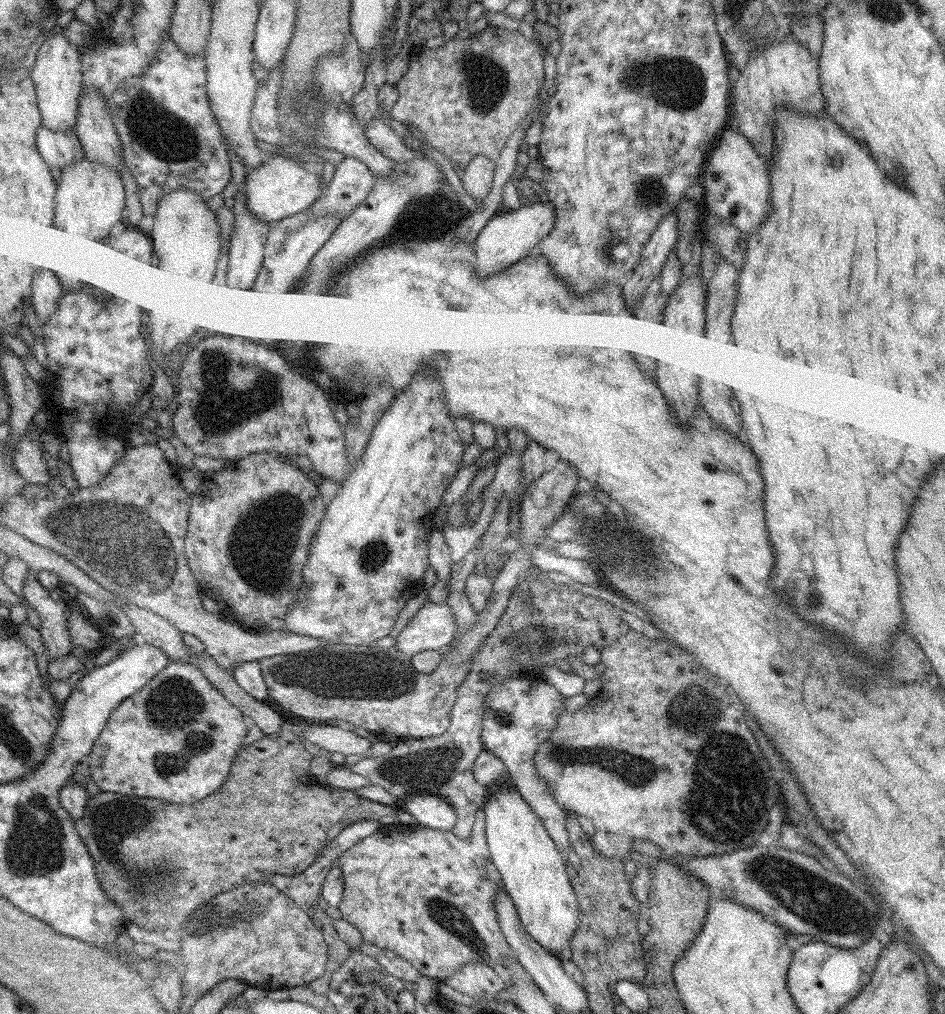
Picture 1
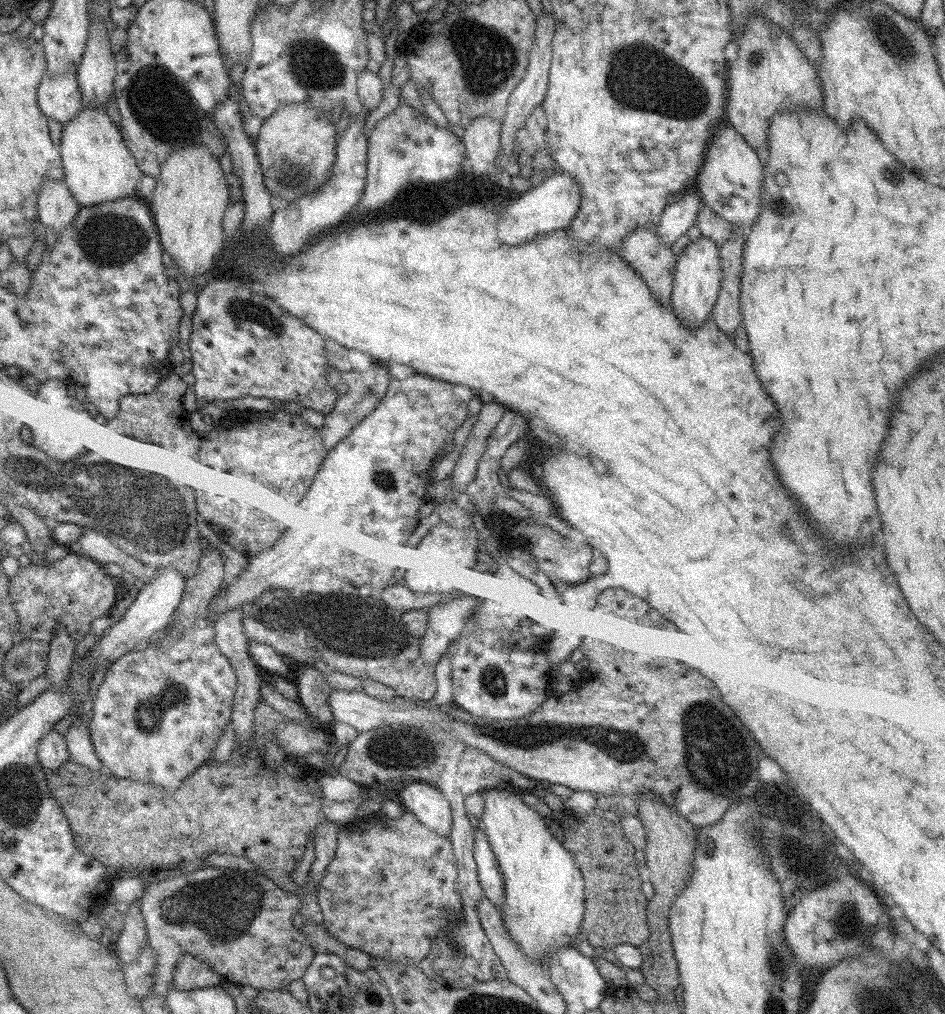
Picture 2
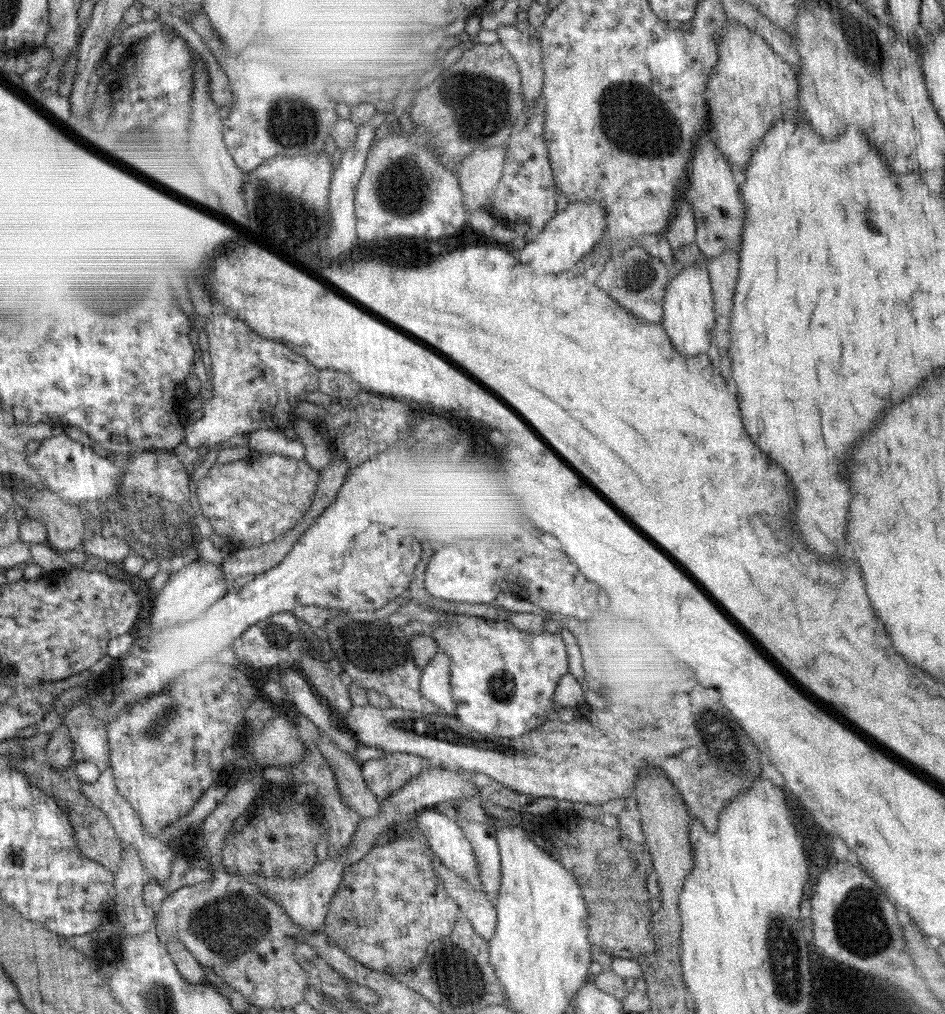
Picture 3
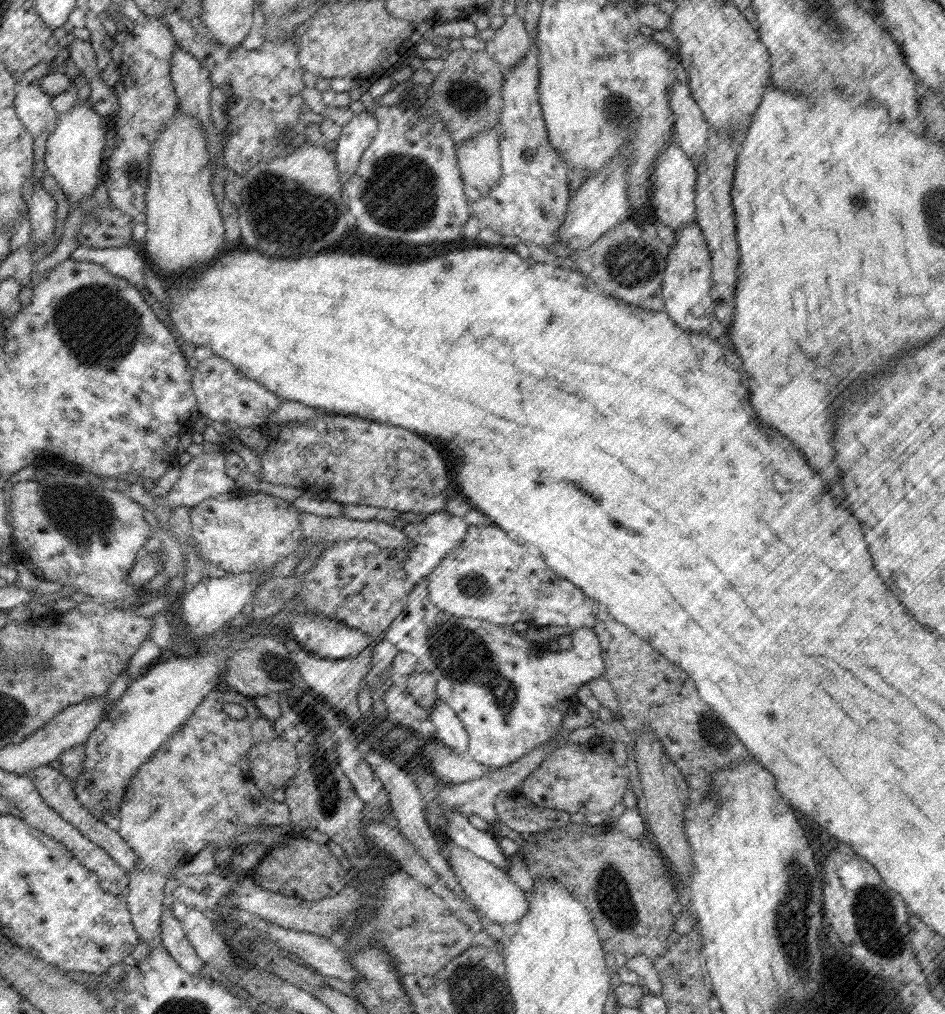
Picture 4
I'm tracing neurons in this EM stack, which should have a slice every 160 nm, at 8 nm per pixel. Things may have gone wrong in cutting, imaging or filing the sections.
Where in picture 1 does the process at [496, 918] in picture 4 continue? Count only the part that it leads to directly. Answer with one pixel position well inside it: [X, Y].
[431, 811]

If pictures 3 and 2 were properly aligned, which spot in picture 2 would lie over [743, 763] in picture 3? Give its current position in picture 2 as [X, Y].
[730, 753]

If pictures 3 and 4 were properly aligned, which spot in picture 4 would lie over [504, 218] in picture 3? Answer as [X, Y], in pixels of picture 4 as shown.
[500, 224]

